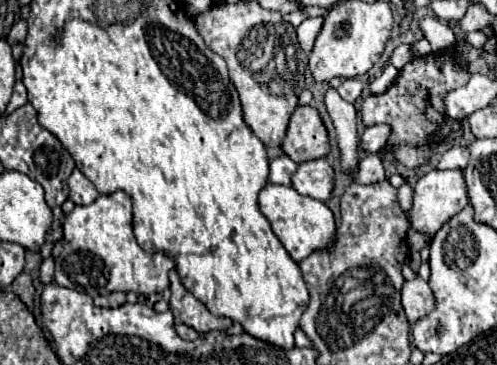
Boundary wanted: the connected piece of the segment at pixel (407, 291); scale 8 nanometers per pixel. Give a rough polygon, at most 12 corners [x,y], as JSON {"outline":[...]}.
{"outline":[[411,255],[415,279],[405,281],[401,305],[409,323],[435,307],[427,281],[419,277],[419,255]]}

